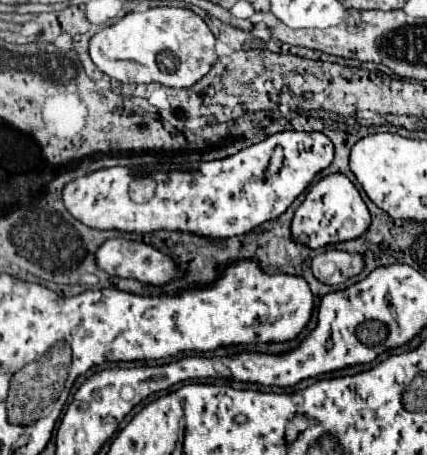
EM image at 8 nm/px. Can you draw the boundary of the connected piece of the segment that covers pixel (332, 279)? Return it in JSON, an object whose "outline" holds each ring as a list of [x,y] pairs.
{"outline":[[[326,250],[312,258],[312,274],[322,284],[342,284],[362,270],[364,262],[358,254],[342,250]]]}

